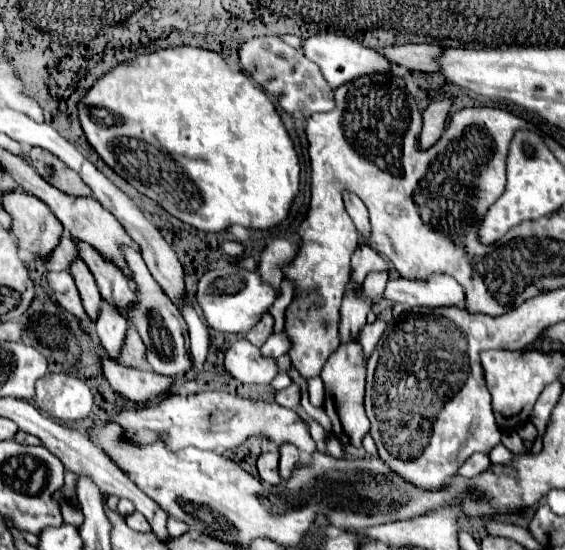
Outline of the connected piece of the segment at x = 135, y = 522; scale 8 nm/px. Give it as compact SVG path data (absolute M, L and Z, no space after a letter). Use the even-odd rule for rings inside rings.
M132 512L130 516L126 516L126 524L132 528L132 530L138 530L138 532L150 532L152 528L148 526L148 520L140 514L140 512Z

